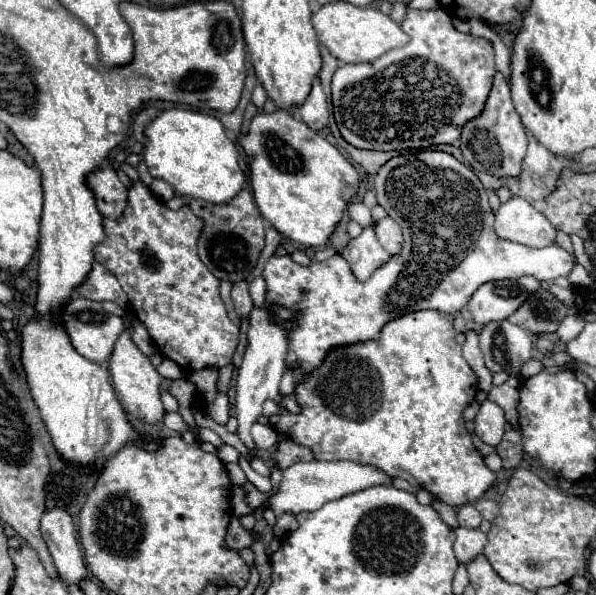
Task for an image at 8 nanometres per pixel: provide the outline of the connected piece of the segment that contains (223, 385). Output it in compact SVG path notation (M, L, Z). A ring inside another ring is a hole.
M228 364L228 366L224 366L224 368L218 370L218 374L220 374L220 376L218 376L218 392L222 392L222 394L228 392L232 372L234 372L234 366L232 366L232 364Z

